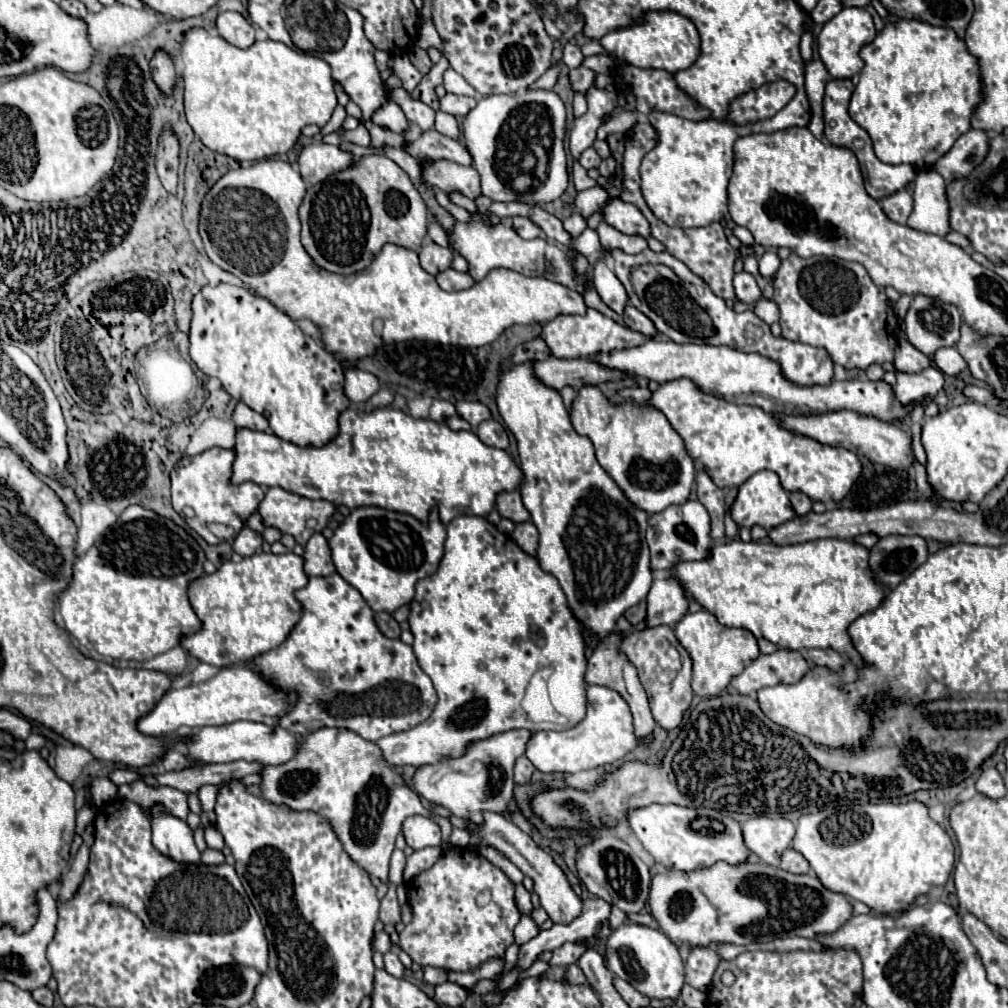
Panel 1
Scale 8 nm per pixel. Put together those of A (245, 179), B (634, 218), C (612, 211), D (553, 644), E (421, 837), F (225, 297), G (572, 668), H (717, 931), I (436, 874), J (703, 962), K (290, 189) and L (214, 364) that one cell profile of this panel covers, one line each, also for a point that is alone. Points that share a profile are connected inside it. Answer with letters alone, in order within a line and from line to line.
A K
B C
D G
E
F L
H
I
J

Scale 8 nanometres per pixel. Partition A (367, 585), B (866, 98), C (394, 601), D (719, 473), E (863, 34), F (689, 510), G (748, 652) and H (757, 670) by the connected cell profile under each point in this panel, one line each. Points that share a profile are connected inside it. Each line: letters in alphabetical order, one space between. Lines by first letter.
A C
B
D
E
F
G
H

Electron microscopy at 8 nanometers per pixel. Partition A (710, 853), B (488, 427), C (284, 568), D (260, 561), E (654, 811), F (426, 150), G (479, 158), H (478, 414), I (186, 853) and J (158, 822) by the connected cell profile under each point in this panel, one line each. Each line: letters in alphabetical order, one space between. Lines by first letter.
A E
B
C D
F
G
H
I J

